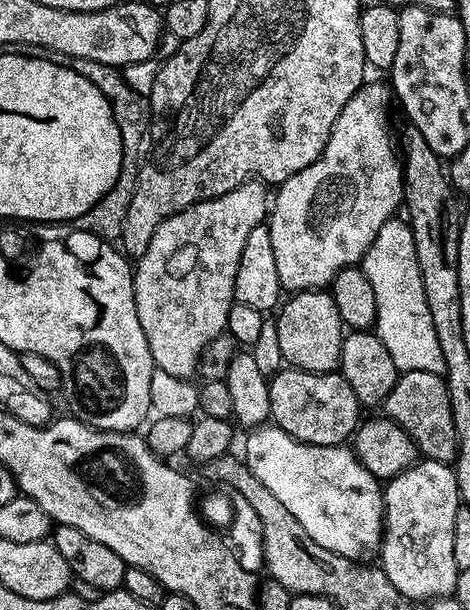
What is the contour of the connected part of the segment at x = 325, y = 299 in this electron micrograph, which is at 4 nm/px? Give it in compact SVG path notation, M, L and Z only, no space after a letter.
M324 289L297 291L283 300L279 311L280 316L275 316L274 322L285 364L297 371L335 372L340 365L346 328L342 317L338 317L338 305L334 305L331 294Z

